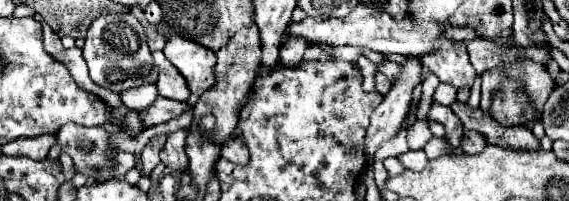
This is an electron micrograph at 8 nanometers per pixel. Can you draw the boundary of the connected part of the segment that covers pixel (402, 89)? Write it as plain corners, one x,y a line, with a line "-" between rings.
408,56
406,62
402,62
402,68
402,78
398,80
398,84
392,86
392,90
384,96
382,104
378,104
374,114
370,116
370,126
364,138
364,152
368,162
372,162
374,152
380,148
380,144
392,140
400,132
410,108
412,90
420,82
422,64
416,56

